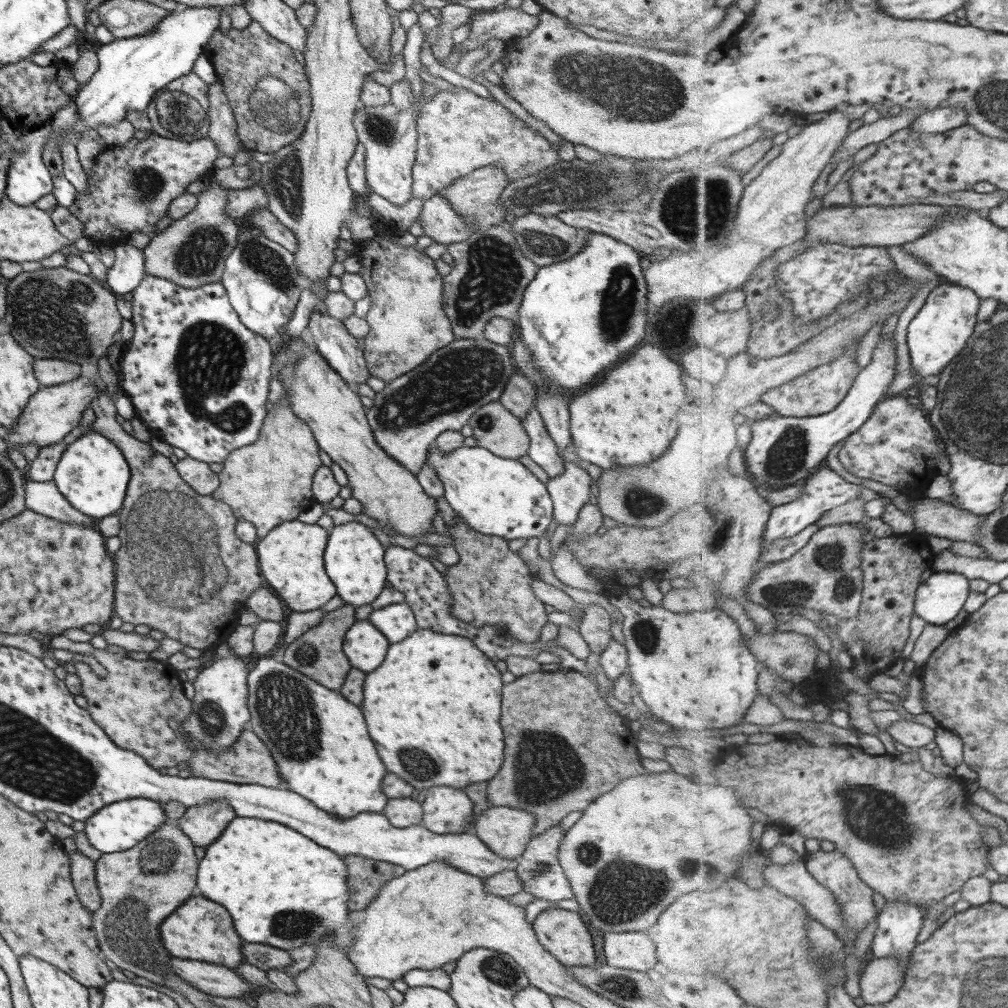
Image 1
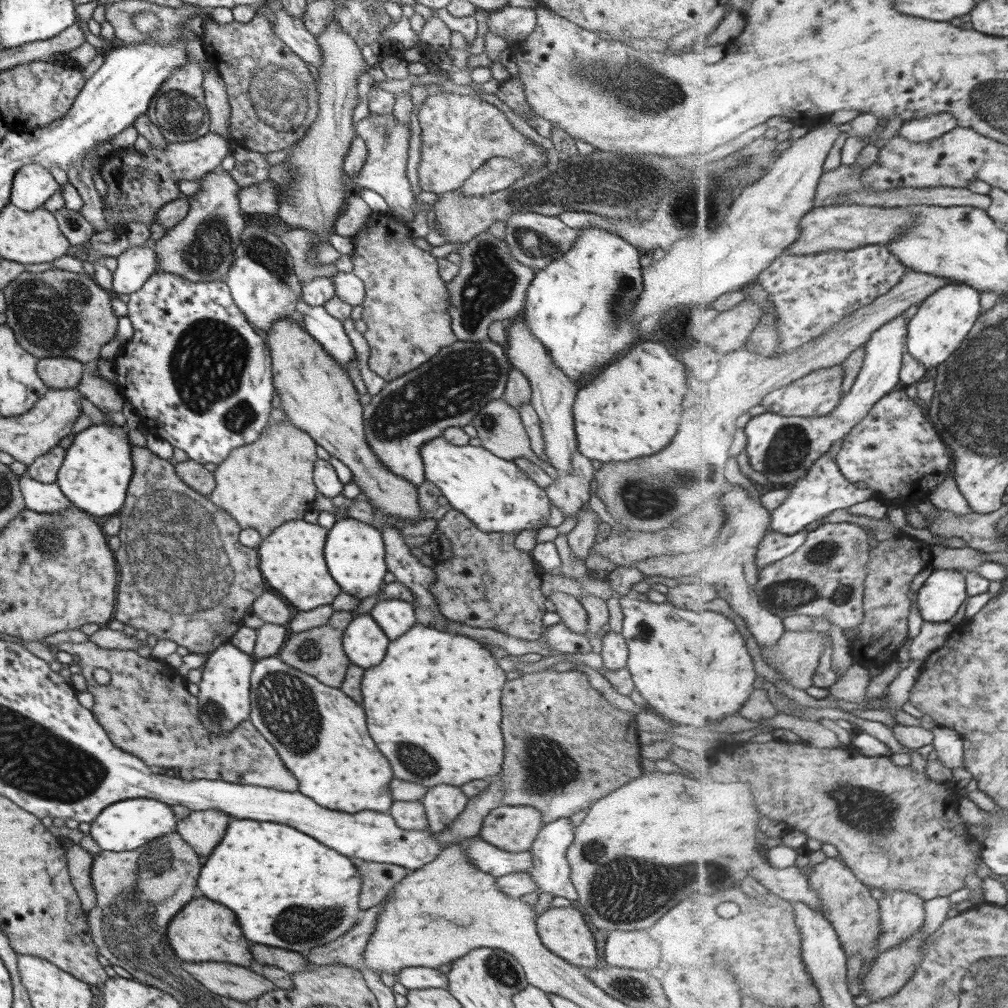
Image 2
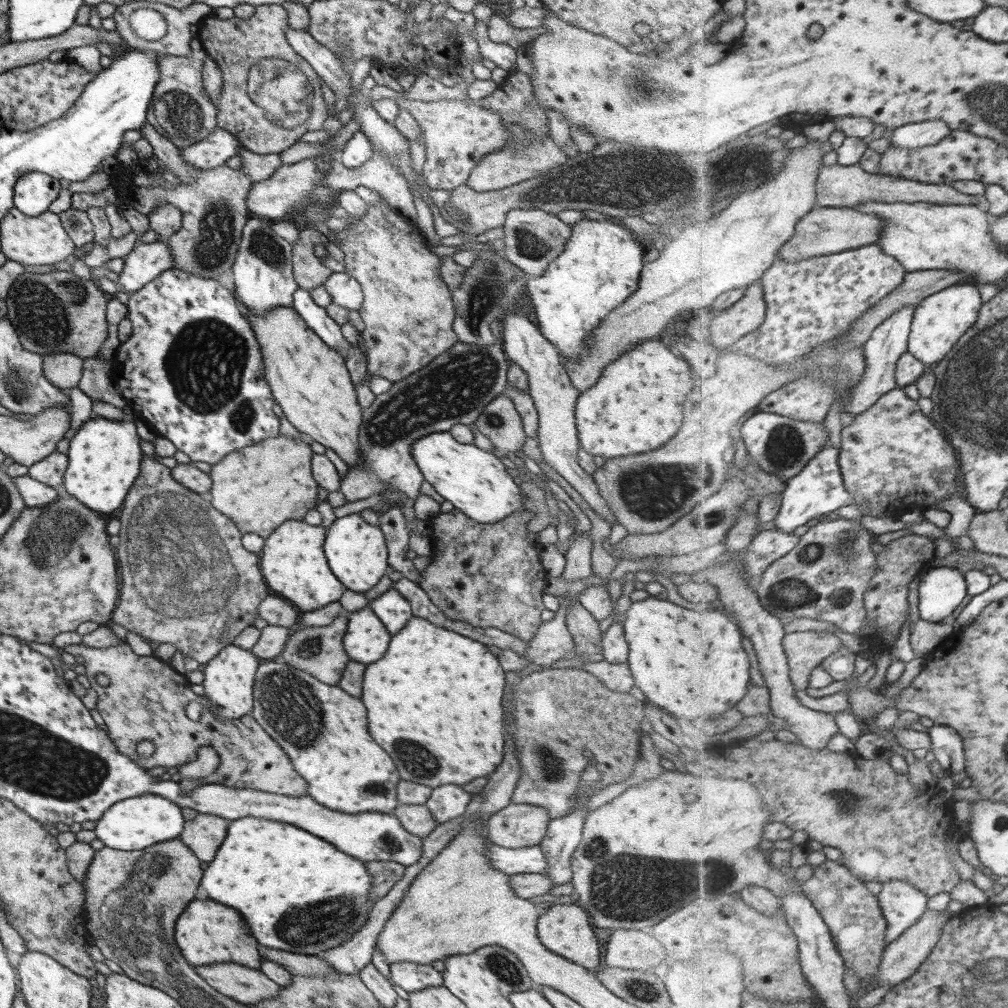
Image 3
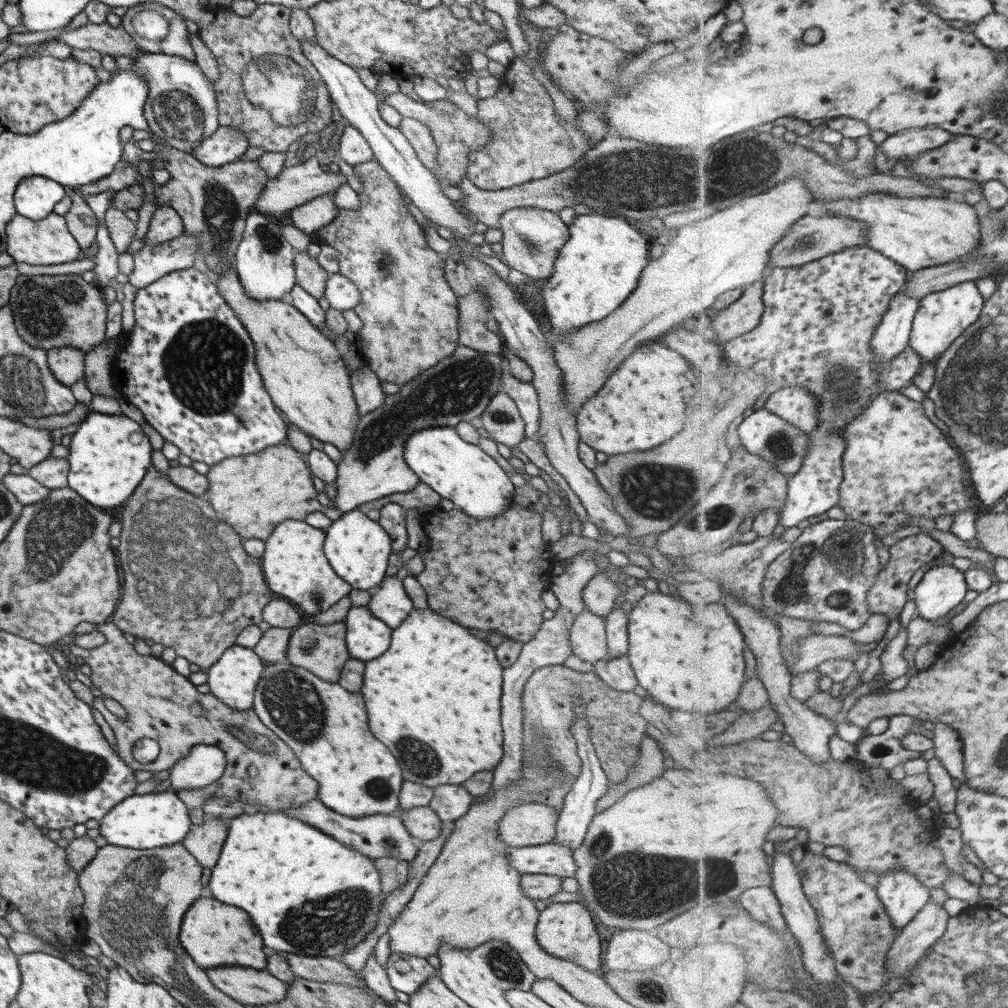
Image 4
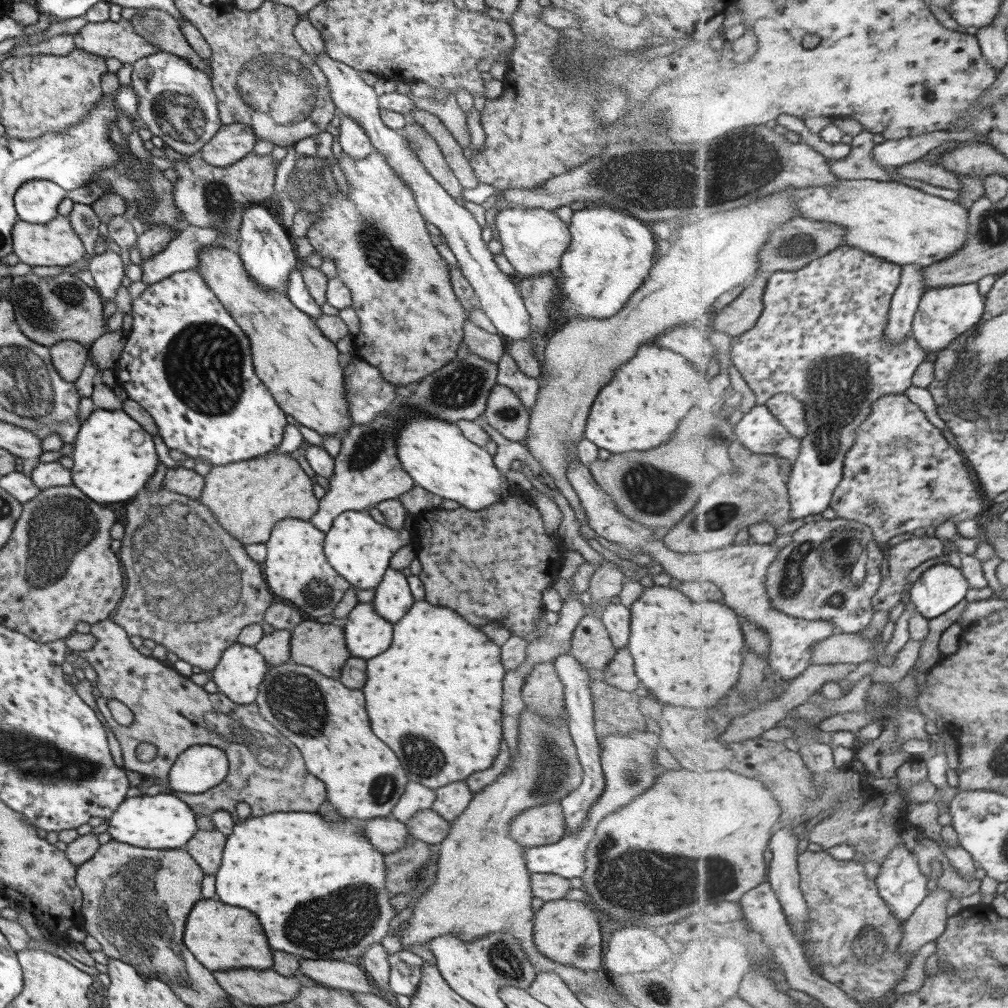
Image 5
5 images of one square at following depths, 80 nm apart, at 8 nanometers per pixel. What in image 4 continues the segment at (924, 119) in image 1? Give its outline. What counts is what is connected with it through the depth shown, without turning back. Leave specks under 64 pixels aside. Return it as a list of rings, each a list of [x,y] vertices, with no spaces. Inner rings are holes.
[[[925,126],[925,129],[905,130],[901,134],[892,135],[884,140],[879,146],[888,160],[894,163],[895,160],[902,160],[908,156],[918,156],[923,152],[933,150],[953,139],[953,133],[939,128],[939,126]]]

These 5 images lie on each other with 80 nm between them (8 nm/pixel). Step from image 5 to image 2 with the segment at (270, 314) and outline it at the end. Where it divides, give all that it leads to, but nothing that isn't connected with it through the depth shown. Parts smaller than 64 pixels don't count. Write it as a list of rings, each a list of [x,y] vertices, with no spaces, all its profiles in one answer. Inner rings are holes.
[[[281,318],[271,324],[267,332],[259,334],[264,337],[269,359],[271,359],[271,377],[273,389],[280,400],[280,408],[288,421],[299,430],[306,432],[316,444],[321,446],[329,456],[336,458],[350,469],[351,481],[355,481],[360,493],[367,496],[370,505],[377,506],[381,514],[388,517],[396,516],[399,520],[415,522],[417,519],[427,518],[420,512],[417,504],[416,487],[408,480],[395,476],[389,472],[373,455],[363,436],[362,406],[358,401],[358,393],[353,388],[345,369],[342,369],[309,334],[297,326],[294,318]]]

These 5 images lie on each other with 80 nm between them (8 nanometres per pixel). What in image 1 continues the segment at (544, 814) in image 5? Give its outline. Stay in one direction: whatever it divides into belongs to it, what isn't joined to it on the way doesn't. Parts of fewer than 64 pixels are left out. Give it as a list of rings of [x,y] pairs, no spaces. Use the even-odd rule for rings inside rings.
[[[505,806],[487,808],[475,817],[474,836],[503,860],[517,860],[531,840],[533,814]]]

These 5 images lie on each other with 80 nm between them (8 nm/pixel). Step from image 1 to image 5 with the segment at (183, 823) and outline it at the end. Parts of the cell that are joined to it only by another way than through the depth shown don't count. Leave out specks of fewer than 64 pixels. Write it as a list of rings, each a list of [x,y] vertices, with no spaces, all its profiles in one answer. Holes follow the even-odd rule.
[[[215,828],[211,831],[197,830],[186,842],[184,849],[193,858],[203,875],[215,874],[219,868],[223,842],[225,836]]]

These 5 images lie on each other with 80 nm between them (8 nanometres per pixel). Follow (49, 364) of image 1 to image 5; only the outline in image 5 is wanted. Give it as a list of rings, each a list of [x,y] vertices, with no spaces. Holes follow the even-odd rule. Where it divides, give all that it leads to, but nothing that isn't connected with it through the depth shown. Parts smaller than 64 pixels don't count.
[[[61,341],[49,347],[48,352],[51,365],[59,378],[65,382],[75,382],[86,362],[87,350],[77,342]]]

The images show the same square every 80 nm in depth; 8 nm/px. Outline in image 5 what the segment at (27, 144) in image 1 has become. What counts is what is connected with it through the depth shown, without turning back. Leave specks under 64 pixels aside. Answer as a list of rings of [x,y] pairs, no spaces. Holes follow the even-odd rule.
[[[37,179],[24,182],[14,192],[17,219],[29,224],[42,224],[56,217],[57,204],[67,196],[66,190],[51,181]]]

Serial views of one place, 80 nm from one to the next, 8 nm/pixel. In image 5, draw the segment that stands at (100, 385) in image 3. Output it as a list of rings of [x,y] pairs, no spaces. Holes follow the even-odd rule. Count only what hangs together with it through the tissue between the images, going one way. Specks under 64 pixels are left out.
[[[121,329],[117,332],[106,331],[90,346],[86,360],[91,360],[91,364],[98,368],[99,373],[105,368],[112,369],[119,359],[119,354],[126,344],[126,339],[127,334]]]

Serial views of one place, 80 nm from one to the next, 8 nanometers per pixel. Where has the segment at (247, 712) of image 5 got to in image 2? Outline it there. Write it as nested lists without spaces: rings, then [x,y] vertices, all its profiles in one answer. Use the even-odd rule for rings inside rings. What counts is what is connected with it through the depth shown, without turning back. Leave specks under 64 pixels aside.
[[[91,641],[81,643],[61,642],[57,650],[78,656],[76,662],[81,667],[81,674],[86,680],[86,691],[93,696],[93,706],[90,709],[97,722],[106,732],[113,746],[132,754],[142,760],[148,767],[178,768],[180,779],[205,779],[210,781],[230,782],[231,784],[247,784],[262,786],[283,792],[297,792],[298,782],[282,763],[276,750],[269,744],[247,718],[236,724],[228,733],[216,735],[209,732],[198,719],[198,702],[196,696],[189,694],[186,681],[170,668],[165,662],[153,659],[151,656],[141,657],[134,650],[109,650],[99,648]],[[93,668],[103,668],[110,674],[109,683],[99,685],[91,675]]]

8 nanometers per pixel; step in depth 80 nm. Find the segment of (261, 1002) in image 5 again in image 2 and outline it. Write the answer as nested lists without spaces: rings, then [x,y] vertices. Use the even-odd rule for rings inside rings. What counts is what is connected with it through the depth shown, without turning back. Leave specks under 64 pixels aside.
[[[185,962],[182,969],[213,994],[241,1002],[256,999],[275,988],[253,967],[221,962]]]

